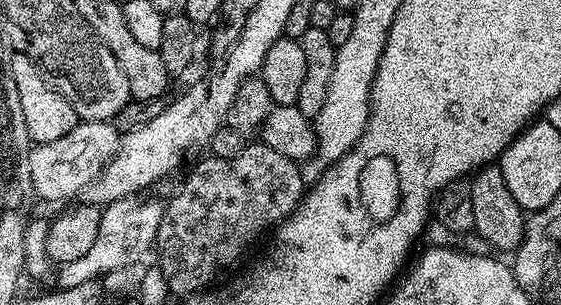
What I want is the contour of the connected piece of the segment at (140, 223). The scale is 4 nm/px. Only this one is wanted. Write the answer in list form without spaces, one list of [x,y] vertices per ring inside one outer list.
[[[131,196],[113,202],[105,207],[100,216],[100,232],[92,244],[92,249],[85,256],[78,257],[68,264],[58,266],[57,285],[61,289],[76,288],[85,282],[101,279],[101,274],[110,274],[113,270],[122,270],[133,262],[138,262],[152,250],[157,240],[157,229],[163,214],[163,203],[154,198]]]

